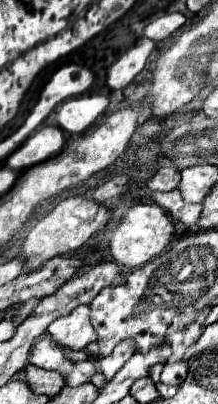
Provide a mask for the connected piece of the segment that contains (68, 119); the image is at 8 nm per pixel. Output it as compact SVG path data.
M86 93L74 99L68 99L60 105L56 119L58 125L66 131L66 133L82 133L84 129L88 129L98 115L102 115L108 107L110 99L106 95L98 95L98 93Z

